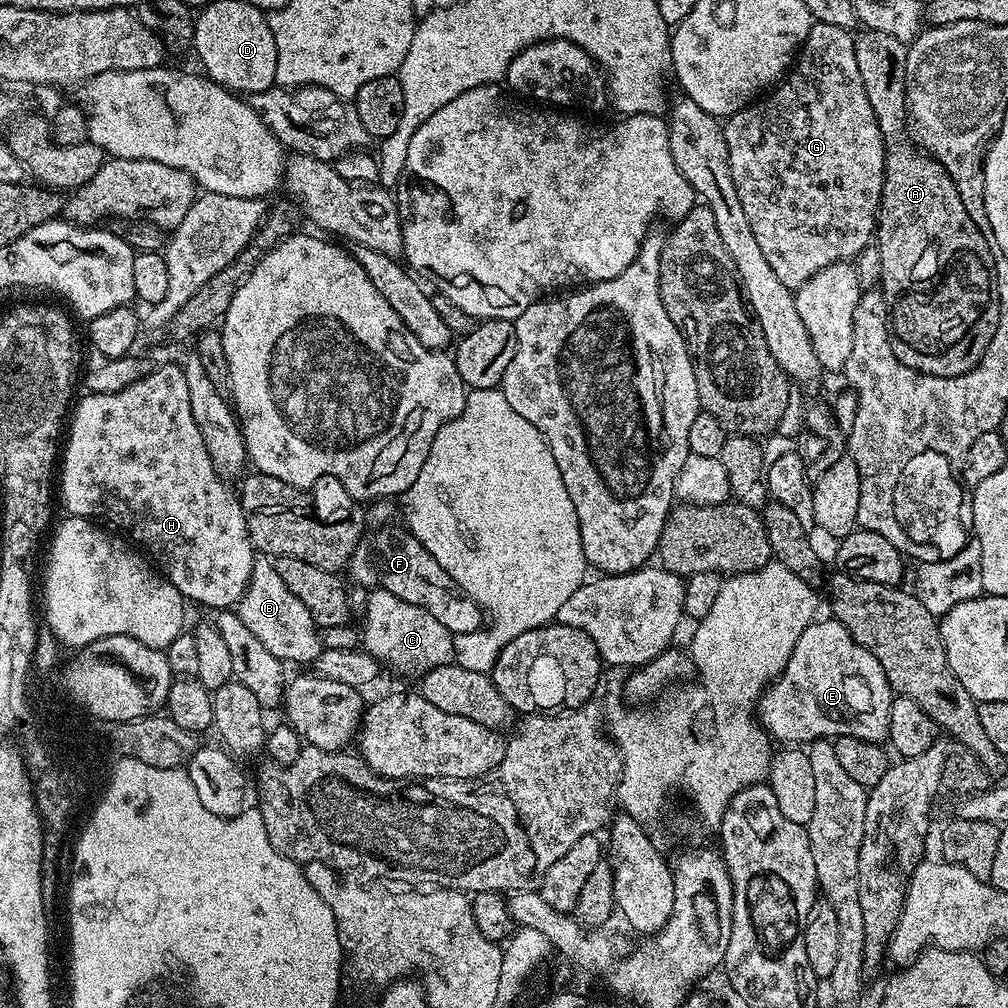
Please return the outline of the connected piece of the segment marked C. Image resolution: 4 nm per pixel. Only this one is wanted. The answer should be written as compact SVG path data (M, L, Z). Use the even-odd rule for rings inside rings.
M381 588L369 591L367 596L368 601L364 604L362 648L363 651L369 652L375 660L379 660L385 669L393 668L394 671L401 672L404 676L419 678L438 666L453 663L453 633L448 632L446 626L442 626L442 622L438 622L438 618L434 618L434 614L430 614L425 608L419 608L410 602L402 602L402 598Z

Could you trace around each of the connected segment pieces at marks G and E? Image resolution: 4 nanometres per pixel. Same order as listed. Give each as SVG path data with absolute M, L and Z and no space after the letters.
M813 23L810 34L804 40L804 47L798 53L798 59L783 83L759 102L749 104L742 111L734 113L723 121L724 137L730 158L730 174L734 178L734 190L738 190L742 210L746 210L746 218L750 218L750 227L754 229L754 238L758 241L762 254L766 254L766 262L774 266L774 274L778 274L779 280L793 290L802 287L809 278L818 274L818 270L856 258L852 256L858 255L874 240L880 211L880 195L884 189L884 139L882 130L878 126L878 118L874 118L874 106L870 106L870 98L866 98L866 86L862 86L862 74L858 74L856 57L858 44L857 41L852 41L852 37L854 36L851 31L836 25Z
M835 618L820 619L813 619L802 630L784 673L763 691L758 701L758 719L764 731L776 742L811 742L829 734L887 741L894 693L882 666L878 666L878 658L858 646L850 630Z

